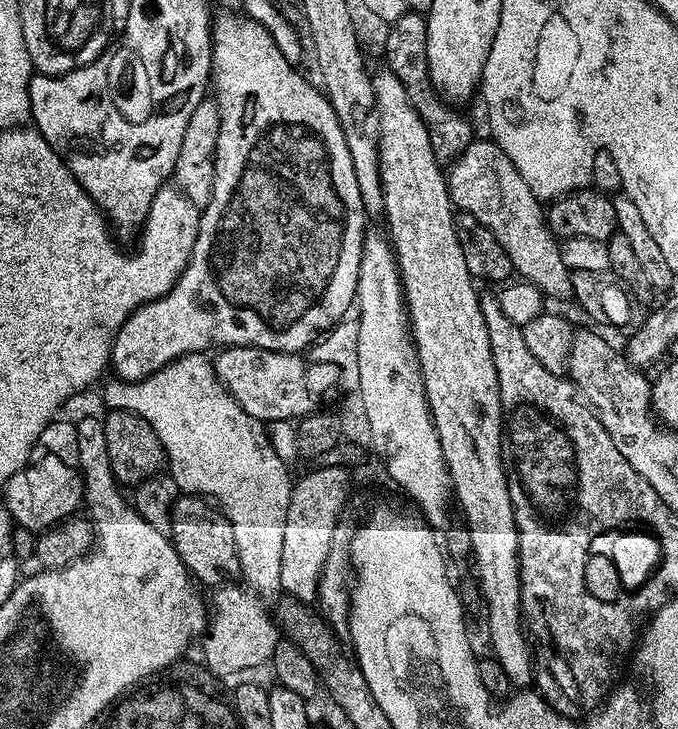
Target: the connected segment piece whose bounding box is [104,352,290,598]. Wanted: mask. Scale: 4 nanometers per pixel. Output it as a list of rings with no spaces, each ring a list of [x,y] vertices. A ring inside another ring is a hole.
[[[189,352],[187,356],[179,356],[173,364],[166,365],[162,370],[158,370],[152,376],[148,376],[145,380],[133,380],[125,382],[119,378],[113,379],[113,384],[108,384],[104,388],[104,400],[108,403],[109,409],[125,408],[127,412],[138,414],[142,418],[146,418],[146,422],[150,422],[150,426],[154,430],[154,434],[158,434],[158,438],[164,447],[166,457],[166,468],[172,477],[172,481],[180,487],[181,493],[191,494],[194,496],[202,496],[209,501],[215,502],[224,517],[231,522],[234,530],[234,542],[236,543],[236,553],[238,554],[238,562],[240,563],[240,576],[243,583],[247,585],[253,592],[264,590],[265,598],[272,598],[281,591],[279,575],[281,573],[282,563],[282,538],[285,537],[286,514],[290,493],[290,481],[288,482],[288,472],[286,469],[286,461],[278,458],[278,454],[274,454],[274,446],[270,446],[270,438],[266,431],[265,425],[259,420],[255,420],[250,414],[246,414],[246,410],[242,410],[242,406],[238,406],[238,402],[234,397],[229,396],[224,385],[220,383],[216,377],[216,370],[211,359],[207,360],[207,355],[199,352]]]

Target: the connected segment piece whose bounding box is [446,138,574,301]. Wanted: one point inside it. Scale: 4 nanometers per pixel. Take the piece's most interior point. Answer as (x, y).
(482, 182)

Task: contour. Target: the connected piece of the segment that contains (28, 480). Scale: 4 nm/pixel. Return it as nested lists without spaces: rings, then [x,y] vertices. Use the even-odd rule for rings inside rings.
[[[41,455],[40,461],[29,463],[24,471],[14,474],[2,485],[3,507],[21,528],[39,534],[81,511],[84,504],[84,482],[75,467],[53,456]]]

